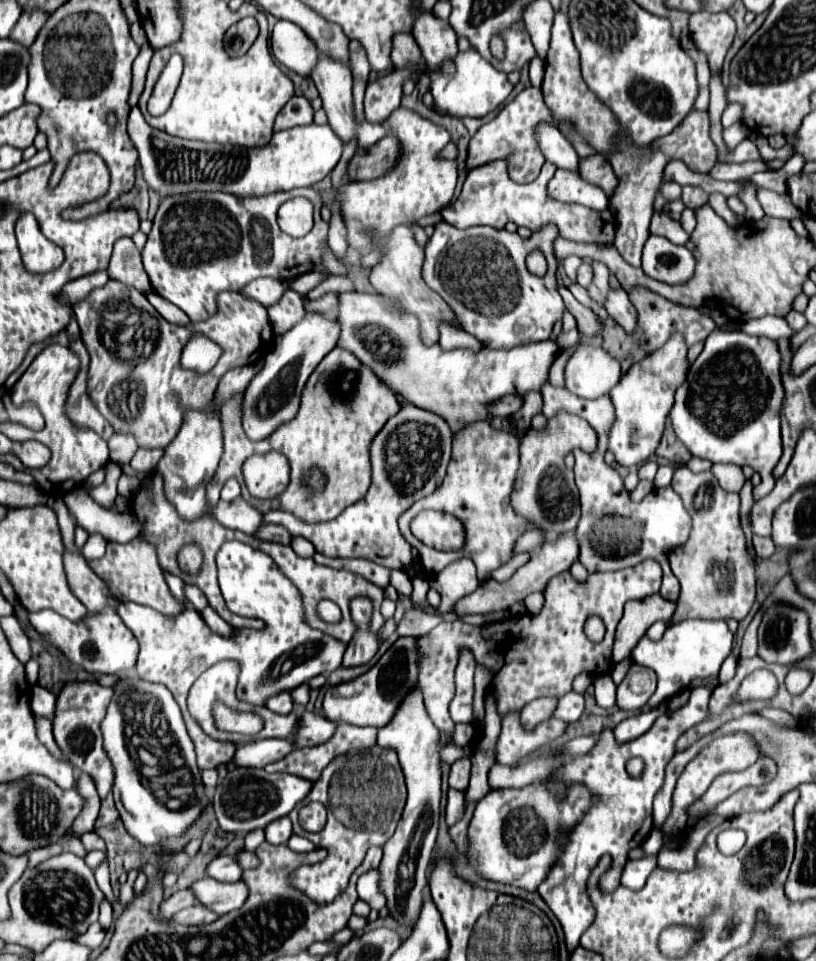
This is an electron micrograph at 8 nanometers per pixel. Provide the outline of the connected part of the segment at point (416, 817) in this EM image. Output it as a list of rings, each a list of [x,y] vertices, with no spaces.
[[[416,688],[416,694],[412,694],[412,698],[408,698],[404,706],[400,706],[400,714],[396,714],[396,718],[392,718],[388,726],[378,730],[378,746],[396,750],[408,786],[408,800],[404,814],[398,822],[394,836],[384,844],[384,858],[380,864],[382,886],[388,898],[390,914],[402,924],[412,924],[418,920],[422,908],[422,890],[428,882],[426,874],[432,860],[432,850],[438,832],[438,816],[440,816],[438,728],[426,714],[420,688]]]

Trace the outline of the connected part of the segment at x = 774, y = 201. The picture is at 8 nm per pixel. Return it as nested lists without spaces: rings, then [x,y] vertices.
[[[756,192],[756,198],[768,216],[784,218],[784,220],[792,220],[792,218],[800,216],[800,212],[792,206],[788,196],[786,196],[786,200],[778,200],[780,196],[776,192]]]

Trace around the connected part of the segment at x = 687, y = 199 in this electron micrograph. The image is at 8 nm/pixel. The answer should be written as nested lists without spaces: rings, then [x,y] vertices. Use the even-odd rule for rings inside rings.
[[[684,186],[684,204],[688,208],[698,208],[708,202],[708,194],[698,186]]]

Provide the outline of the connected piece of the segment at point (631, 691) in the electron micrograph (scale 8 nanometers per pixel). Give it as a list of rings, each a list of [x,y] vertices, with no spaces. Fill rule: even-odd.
[[[630,664],[626,678],[618,686],[618,708],[640,710],[656,690],[656,674],[650,668]]]

